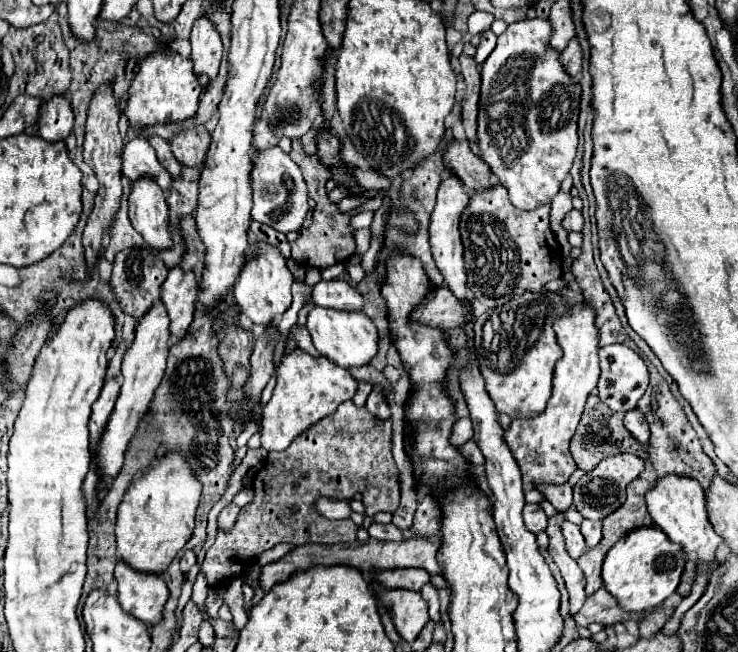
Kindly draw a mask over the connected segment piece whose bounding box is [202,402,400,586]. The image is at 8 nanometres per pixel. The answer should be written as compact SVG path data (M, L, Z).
M344 402L336 414L330 414L322 418L322 422L316 422L310 426L310 430L302 432L288 450L284 452L270 452L266 458L264 468L254 478L254 500L246 504L234 528L230 532L220 532L216 536L216 542L206 552L206 560L202 564L202 570L206 574L206 580L216 586L224 582L226 578L238 576L240 572L230 572L230 566L234 562L248 562L258 552L264 552L280 542L288 542L292 546L300 546L306 542L320 542L320 544L336 544L336 542L352 542L356 540L356 524L346 520L328 520L320 516L314 510L314 500L318 496L330 496L330 498L352 498L354 494L362 494L362 502L366 506L366 514L374 516L376 512L394 512L400 502L400 486L398 486L398 468L392 458L392 422L378 422L366 408L356 408L352 402Z

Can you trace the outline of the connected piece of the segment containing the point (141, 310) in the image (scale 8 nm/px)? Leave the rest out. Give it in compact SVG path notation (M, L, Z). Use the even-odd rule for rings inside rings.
M126 248L116 254L114 258L114 272L110 278L110 290L116 296L124 314L130 314L134 320L140 320L150 306L160 300L160 286L166 280L168 268L164 266L158 252L150 248Z

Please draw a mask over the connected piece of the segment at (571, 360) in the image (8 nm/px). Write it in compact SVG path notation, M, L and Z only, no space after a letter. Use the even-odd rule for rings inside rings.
M584 304L570 306L572 312L568 316L558 318L554 322L554 330L558 336L558 344L564 350L562 358L556 362L554 370L554 390L548 400L544 412L534 418L512 418L510 426L504 430L503 439L512 450L520 470L524 484L566 484L572 472L576 470L576 462L570 454L570 440L576 432L580 416L584 412L584 404L588 394L598 382L598 332L594 326L594 310Z

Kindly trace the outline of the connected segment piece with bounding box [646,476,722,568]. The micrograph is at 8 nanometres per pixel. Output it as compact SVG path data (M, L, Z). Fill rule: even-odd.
M666 476L658 478L656 488L652 488L646 494L648 502L648 512L656 526L664 530L664 534L682 546L684 552L696 554L696 564L706 564L706 566L718 566L720 562L716 560L716 548L722 544L722 538L714 532L708 512L706 512L706 492L704 488L694 482L694 478L682 478L682 476Z

